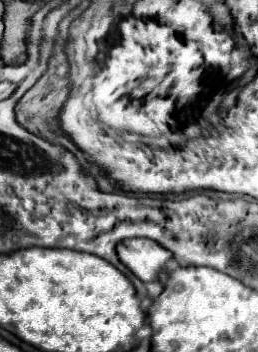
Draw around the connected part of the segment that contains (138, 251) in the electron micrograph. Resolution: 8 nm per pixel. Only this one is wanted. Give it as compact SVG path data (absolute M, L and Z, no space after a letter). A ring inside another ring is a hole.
M149 238L123 240L117 246L117 252L119 260L143 282L159 280L159 272L163 272L167 268L167 262L173 260L173 252Z

